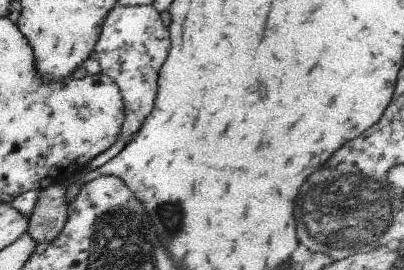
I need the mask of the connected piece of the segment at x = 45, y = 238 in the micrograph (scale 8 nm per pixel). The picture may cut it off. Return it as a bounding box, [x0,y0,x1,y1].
[28,183,67,244]

